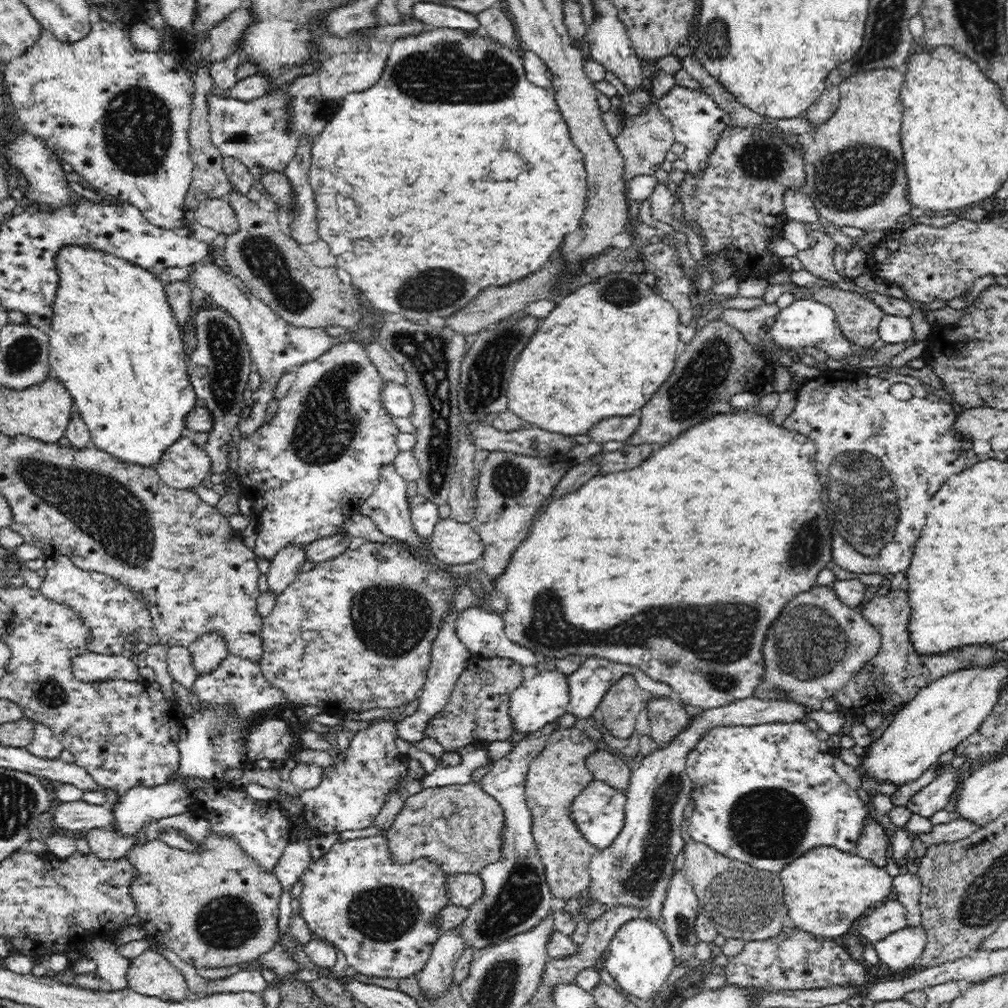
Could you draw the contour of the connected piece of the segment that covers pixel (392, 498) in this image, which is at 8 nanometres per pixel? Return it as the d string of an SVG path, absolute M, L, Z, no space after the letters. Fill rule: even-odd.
M386 466L381 471L381 478L378 480L378 485L374 492L360 506L360 514L368 516L372 522L378 527L378 530L388 536L394 538L402 544L408 544L412 550L416 550L415 557L423 560L425 564L430 564L430 560L426 555L418 553L418 548L422 548L427 542L420 539L420 535L414 530L414 525L411 521L410 510L408 510L408 501L406 497L406 487L408 481L404 480L396 471L394 466Z

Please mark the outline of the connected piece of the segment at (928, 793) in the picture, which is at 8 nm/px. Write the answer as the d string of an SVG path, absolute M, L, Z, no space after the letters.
M950 764L942 765L942 774L928 786L924 786L908 802L907 808L914 814L929 818L948 806L950 798L958 789L960 772Z

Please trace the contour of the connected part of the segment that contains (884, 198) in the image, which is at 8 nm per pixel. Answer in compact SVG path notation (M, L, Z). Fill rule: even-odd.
M886 68L860 72L853 71L838 86L840 88L840 106L838 106L836 116L832 116L832 120L828 119L828 124L821 125L816 131L812 132L814 141L802 152L803 164L806 165L806 186L804 192L815 204L819 216L822 216L827 223L829 222L830 225L834 225L834 228L838 230L844 226L849 226L860 228L865 232L884 231L885 229L897 231L901 227L900 224L897 224L897 219L902 215L909 214L910 210L912 210L912 203L909 202L909 179L906 177L904 152L902 152L902 146L900 146L900 120L902 120L903 115L900 90L904 81L904 69Z

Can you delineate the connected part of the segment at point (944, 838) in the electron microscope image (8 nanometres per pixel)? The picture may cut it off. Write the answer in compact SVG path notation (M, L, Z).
M968 819L951 820L949 823L934 824L932 830L928 833L914 834L910 832L910 838L913 840L918 837L927 848L935 844L942 844L943 842L954 842L963 838L968 838L970 834L976 832L982 826L976 825Z

